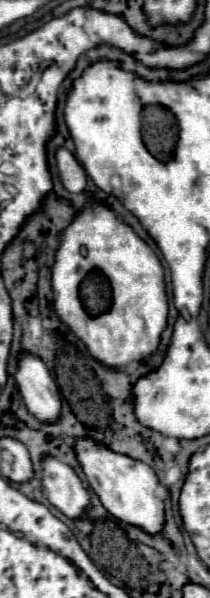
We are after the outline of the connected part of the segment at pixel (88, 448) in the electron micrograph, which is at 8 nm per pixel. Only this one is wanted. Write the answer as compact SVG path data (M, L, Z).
M81 440L81 444L77 444L77 458L83 466L83 472L87 474L89 486L95 490L101 504L109 510L111 516L115 516L119 522L137 526L147 534L163 532L165 502L155 496L159 478L155 476L151 466L129 456L115 454L101 444L93 444L93 440Z

